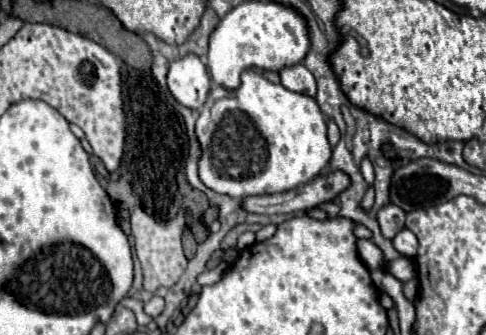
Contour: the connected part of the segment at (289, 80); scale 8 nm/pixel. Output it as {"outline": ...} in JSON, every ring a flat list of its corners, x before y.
{"outline":[[305,65,285,67,279,71,279,77,281,77,281,85,285,85,287,89,293,89,295,93,305,93,309,97,317,95,315,77,309,73,309,69]]}

